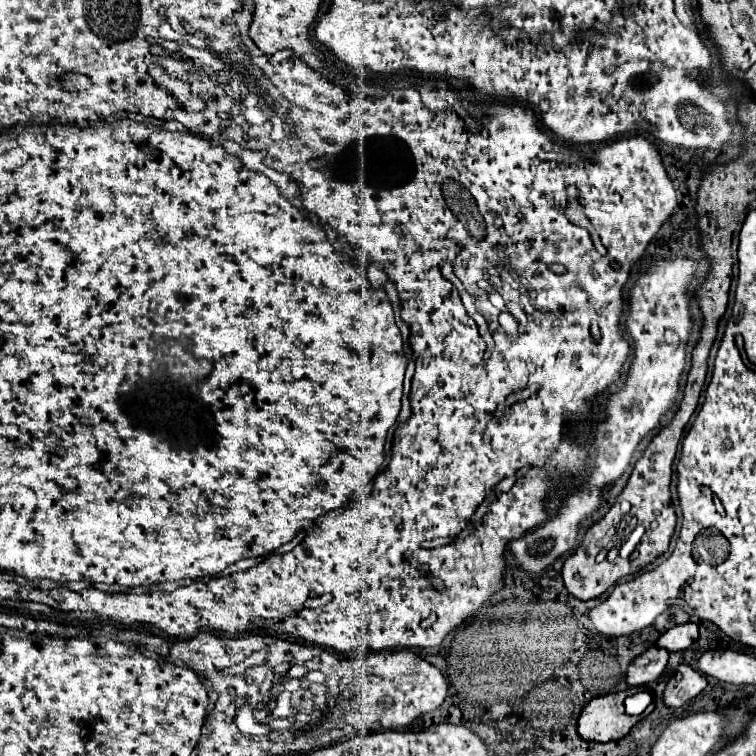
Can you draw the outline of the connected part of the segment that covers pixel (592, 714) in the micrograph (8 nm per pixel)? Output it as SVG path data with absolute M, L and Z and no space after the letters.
M612 692L590 700L578 718L578 734L594 742L624 738L640 720L640 716L628 716L624 712L626 696L628 692Z

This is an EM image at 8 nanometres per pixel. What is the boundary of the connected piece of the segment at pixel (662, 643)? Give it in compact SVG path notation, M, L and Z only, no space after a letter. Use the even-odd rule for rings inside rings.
M688 622L688 624L678 624L678 626L666 630L666 632L658 638L656 646L666 648L668 652L676 652L676 650L686 650L686 648L690 648L694 640L698 640L698 624Z

